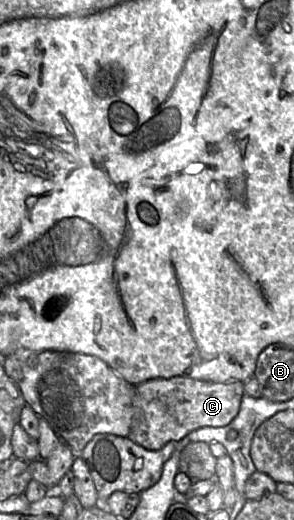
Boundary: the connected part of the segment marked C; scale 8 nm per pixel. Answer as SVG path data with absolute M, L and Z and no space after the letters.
M189 377L154 378L135 386L129 439L147 450L160 450L169 441L180 441L202 427L225 427L237 416L244 382L215 383Z

